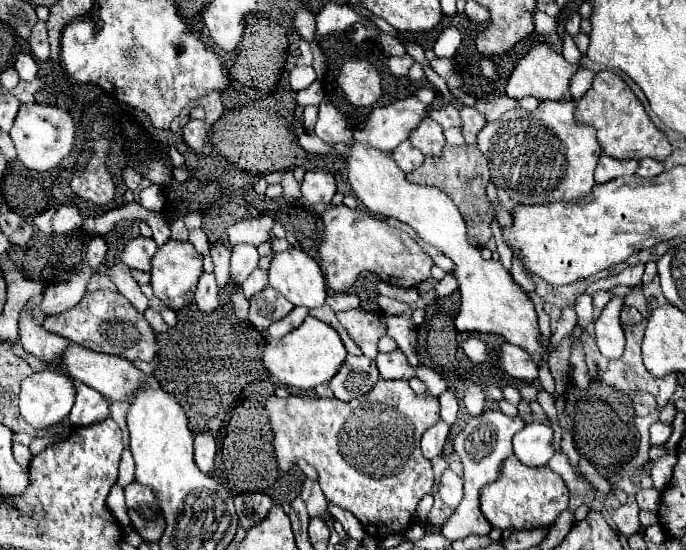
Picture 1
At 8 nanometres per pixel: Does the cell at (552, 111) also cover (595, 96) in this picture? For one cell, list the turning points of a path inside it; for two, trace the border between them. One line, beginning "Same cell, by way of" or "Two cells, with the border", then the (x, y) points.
Two cells, with the border (576, 101), (575, 118), (583, 124), (590, 124), (596, 128), (597, 140), (601, 145), (602, 153)

